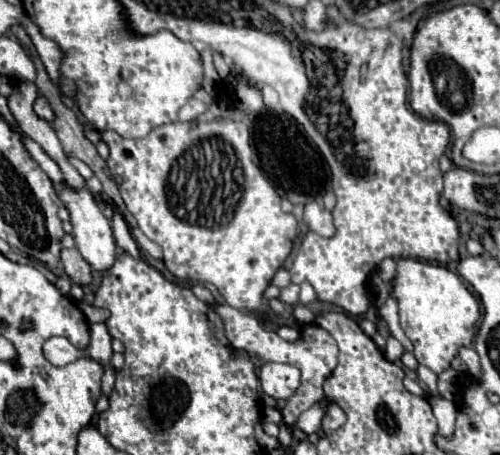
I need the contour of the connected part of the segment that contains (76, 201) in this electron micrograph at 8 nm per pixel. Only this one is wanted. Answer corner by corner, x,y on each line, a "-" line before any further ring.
66,187
66,189
62,189
60,199
64,201
64,205
70,211
70,221
72,221
72,227
74,227
74,241
76,241
78,251
82,253
82,257
86,259
86,263
94,271
100,271
100,273
108,271
116,261
116,243
114,243
114,237
112,237
110,221
102,215
102,211
98,209
98,205
92,199
88,189
76,191
76,189

